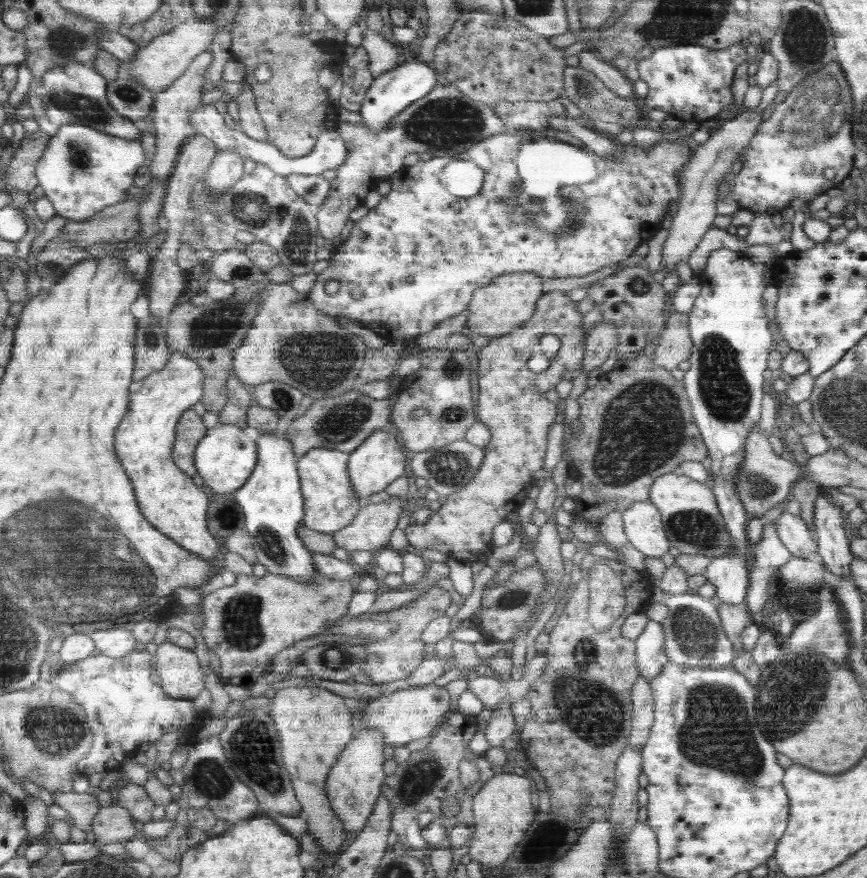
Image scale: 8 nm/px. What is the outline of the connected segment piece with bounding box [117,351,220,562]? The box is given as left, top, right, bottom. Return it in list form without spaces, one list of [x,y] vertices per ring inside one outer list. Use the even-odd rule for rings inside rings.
[[[176,351],[171,358],[164,370],[146,380],[134,381],[132,408],[118,434],[119,458],[125,467],[128,466],[128,474],[132,474],[132,480],[136,482],[139,503],[146,518],[186,550],[214,562],[220,544],[208,528],[210,495],[205,487],[194,483],[192,475],[176,464],[174,455],[179,422],[187,410],[203,399],[207,374],[198,360],[184,352]]]

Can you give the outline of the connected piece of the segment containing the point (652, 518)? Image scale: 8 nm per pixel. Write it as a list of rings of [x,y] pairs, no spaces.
[[[649,500],[635,502],[623,512],[627,539],[646,557],[661,557],[671,546],[659,510]]]

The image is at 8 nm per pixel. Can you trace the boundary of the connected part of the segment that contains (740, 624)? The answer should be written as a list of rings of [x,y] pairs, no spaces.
[[[716,598],[712,599],[717,605],[724,632],[733,642],[735,656],[738,657],[745,651],[740,640],[740,635],[744,630],[744,624],[748,622],[748,617],[750,614],[747,611],[744,603],[741,603],[740,605],[729,605],[721,603],[720,601],[716,600]]]

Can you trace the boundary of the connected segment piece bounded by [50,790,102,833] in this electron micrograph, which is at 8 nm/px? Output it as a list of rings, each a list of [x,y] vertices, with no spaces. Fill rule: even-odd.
[[[75,790],[67,793],[58,791],[50,794],[50,801],[69,810],[73,824],[86,833],[93,830],[92,824],[94,824],[97,814],[102,808],[96,795],[87,792],[82,794]]]

